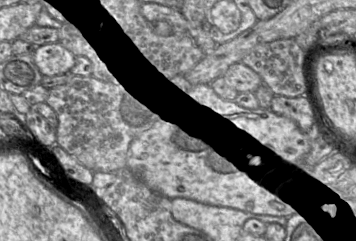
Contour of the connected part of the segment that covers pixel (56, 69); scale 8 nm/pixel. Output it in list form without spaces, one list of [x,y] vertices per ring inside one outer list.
[[[59,42],[35,46],[33,61],[42,76],[69,74],[75,56]]]

